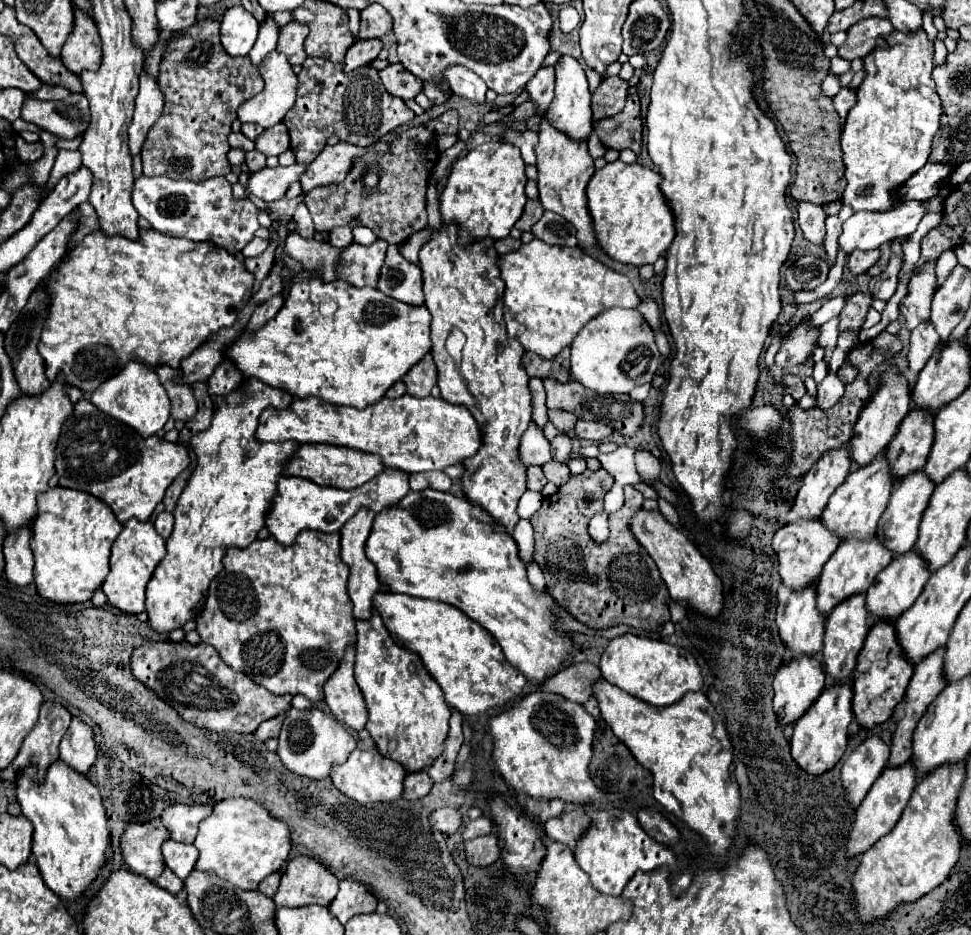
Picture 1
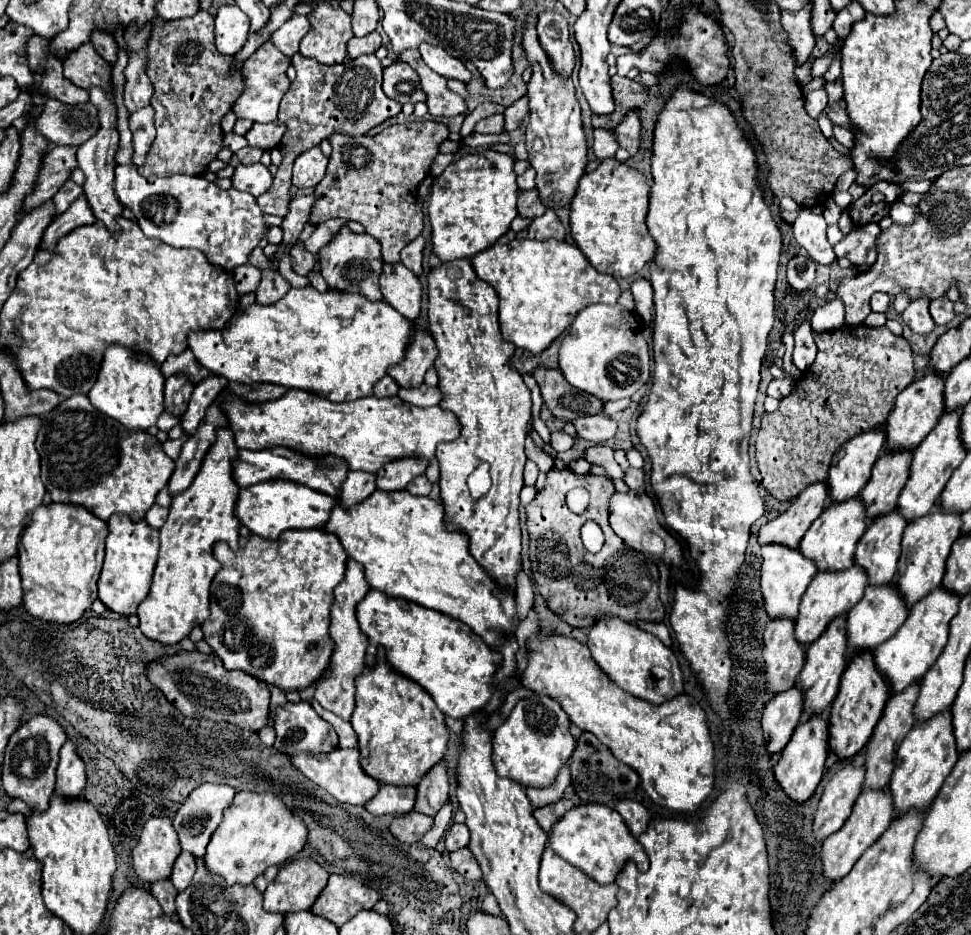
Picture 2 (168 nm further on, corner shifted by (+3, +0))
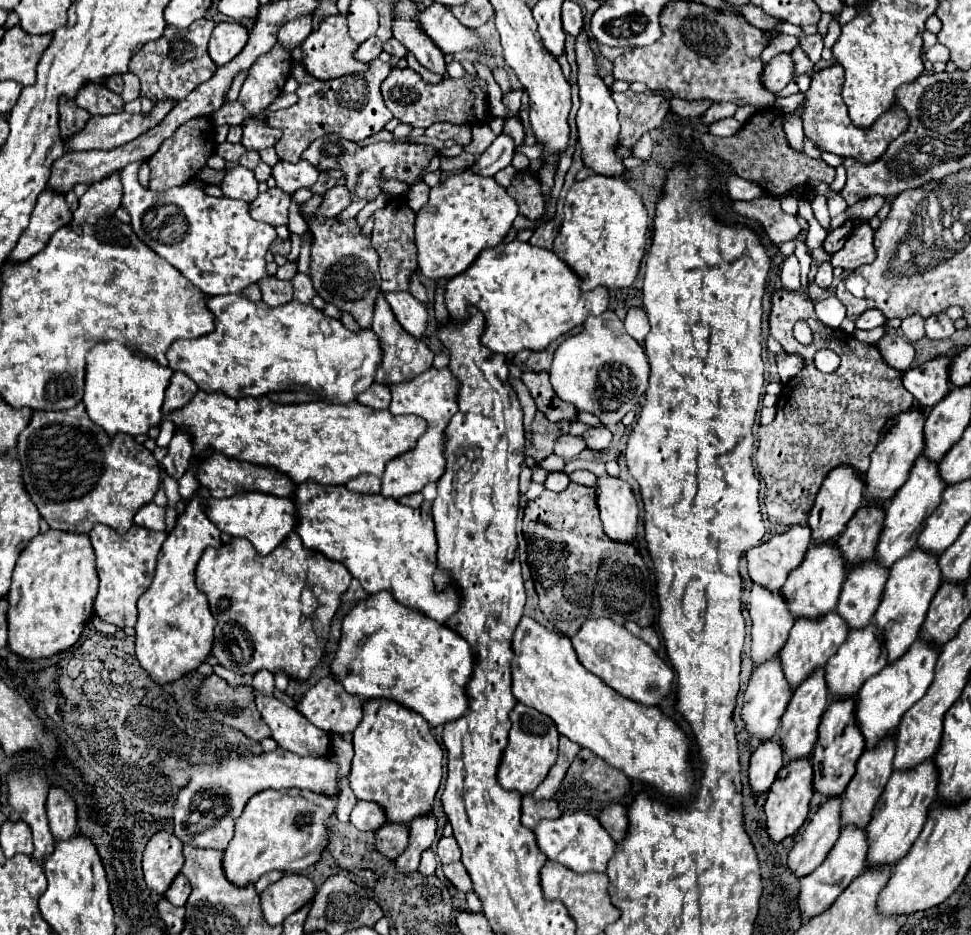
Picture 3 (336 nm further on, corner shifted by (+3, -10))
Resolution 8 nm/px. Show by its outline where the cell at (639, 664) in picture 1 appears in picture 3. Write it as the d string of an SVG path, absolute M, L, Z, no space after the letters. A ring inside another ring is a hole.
M588 619L570 641L578 661L620 695L642 705L658 705L670 693L674 679L672 669L654 653L652 647L634 637L626 627L610 619Z

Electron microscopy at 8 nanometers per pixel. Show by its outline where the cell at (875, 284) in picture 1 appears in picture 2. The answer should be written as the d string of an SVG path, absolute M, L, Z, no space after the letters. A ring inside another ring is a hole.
M874 293L872 301L870 301L870 307L872 307L872 311L884 313L890 307L890 297L886 293Z

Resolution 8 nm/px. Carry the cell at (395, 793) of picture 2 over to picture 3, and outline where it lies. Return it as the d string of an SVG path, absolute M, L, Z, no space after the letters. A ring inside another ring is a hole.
M358 801L350 813L350 823L360 831L378 831L386 823L386 815L382 815L382 807L374 801Z

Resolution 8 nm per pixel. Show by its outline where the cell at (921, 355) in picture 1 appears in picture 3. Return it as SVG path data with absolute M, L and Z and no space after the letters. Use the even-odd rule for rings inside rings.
M908 315L906 319L902 319L900 329L908 341L916 343L918 339L924 337L924 319L920 315Z

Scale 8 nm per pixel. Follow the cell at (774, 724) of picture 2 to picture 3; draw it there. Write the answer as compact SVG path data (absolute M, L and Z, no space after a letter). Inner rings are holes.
M774 741L762 743L762 747L752 753L748 767L748 785L754 797L764 795L772 787L782 765L782 747L778 747Z

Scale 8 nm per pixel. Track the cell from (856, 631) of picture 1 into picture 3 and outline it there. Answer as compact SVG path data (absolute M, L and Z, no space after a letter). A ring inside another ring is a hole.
M824 669L814 671L792 695L782 719L780 719L780 727L778 727L778 735L776 735L776 743L782 745L784 749L784 759L792 761L792 759L804 759L812 753L816 739L818 739L818 725L822 719L822 713L828 707L828 693L826 693L826 681L824 681Z

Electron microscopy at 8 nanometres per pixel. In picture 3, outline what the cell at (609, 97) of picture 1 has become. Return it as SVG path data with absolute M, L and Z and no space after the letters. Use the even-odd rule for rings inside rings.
M612 93L612 99L618 105L618 119L620 119L620 145L622 147L634 147L638 139L660 127L670 105L664 97L646 95L646 93Z

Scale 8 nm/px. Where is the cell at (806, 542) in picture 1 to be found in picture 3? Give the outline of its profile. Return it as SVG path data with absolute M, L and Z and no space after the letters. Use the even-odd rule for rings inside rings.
M754 585L750 591L748 611L752 619L750 657L754 667L758 667L760 663L778 657L788 639L788 631L794 625L794 619L782 595L778 591L766 591L760 585Z

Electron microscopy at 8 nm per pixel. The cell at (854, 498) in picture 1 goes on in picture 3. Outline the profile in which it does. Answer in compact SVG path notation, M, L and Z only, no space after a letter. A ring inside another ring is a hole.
M822 543L822 545L812 545L802 561L802 565L792 571L782 585L782 595L786 595L786 603L790 603L790 613L794 619L818 619L824 617L826 613L836 609L842 583L846 577L846 567L842 565L844 559L838 555L838 549L834 543Z

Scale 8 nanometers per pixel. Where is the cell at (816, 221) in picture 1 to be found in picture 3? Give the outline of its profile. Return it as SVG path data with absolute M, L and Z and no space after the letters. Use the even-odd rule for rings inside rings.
M828 261L818 267L818 273L816 273L814 283L816 283L818 287L822 287L822 289L828 289L828 287L832 285L832 265L830 265Z

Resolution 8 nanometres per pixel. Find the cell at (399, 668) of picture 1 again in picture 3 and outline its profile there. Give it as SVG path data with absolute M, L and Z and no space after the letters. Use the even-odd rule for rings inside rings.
M372 699L364 705L364 719L352 733L352 741L354 741L354 759L352 759L352 771L348 779L356 799L374 801L382 805L386 813L386 821L400 823L400 825L408 825L412 819L428 815L432 811L434 795L442 779L444 751L432 737L430 725L418 713L390 699Z

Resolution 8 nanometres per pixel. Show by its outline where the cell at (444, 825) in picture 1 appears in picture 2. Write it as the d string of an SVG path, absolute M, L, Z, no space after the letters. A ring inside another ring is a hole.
M410 811L408 815L396 817L390 825L390 831L396 839L404 843L416 843L432 829L432 825L434 825L434 817L418 811Z

